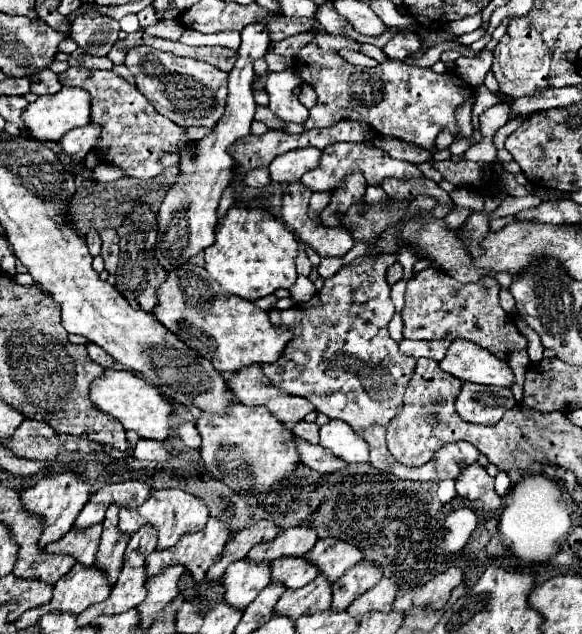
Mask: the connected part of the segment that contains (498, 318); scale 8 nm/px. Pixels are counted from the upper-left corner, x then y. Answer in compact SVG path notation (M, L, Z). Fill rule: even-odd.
M426 268L408 280L406 304L402 308L404 338L412 340L456 340L466 338L496 356L526 350L528 340L518 332L510 314L498 302L498 282L494 276L482 276L480 282L462 284L456 278L440 272L440 268Z

